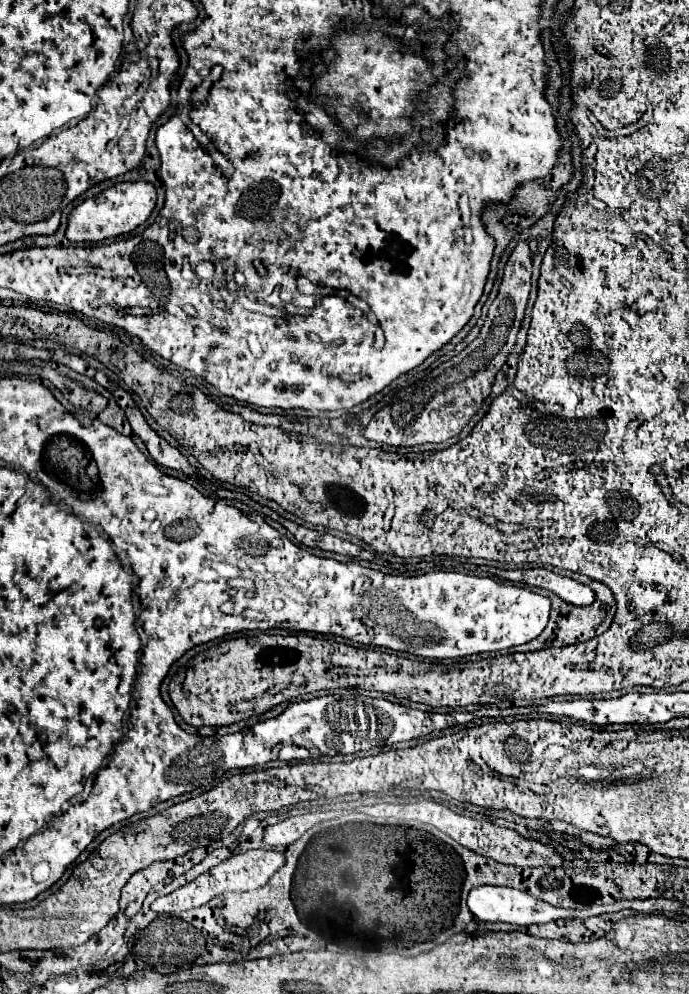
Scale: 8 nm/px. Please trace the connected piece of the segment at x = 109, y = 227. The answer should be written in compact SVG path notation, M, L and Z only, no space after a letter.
M143 180L115 184L103 194L89 198L73 208L73 212L69 214L69 226L65 236L71 242L103 242L107 238L129 234L149 218L155 204L157 204L157 190L153 184Z

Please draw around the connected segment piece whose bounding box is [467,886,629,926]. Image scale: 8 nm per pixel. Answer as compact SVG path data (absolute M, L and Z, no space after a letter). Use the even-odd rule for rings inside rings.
M477 886L469 892L467 898L469 910L479 918L487 922L509 922L509 924L519 924L519 926L531 926L531 924L547 924L553 920L585 920L591 916L599 916L603 912L619 912L629 908L629 902L615 902L611 906L593 906L585 910L563 910L557 906L551 906L543 900L535 900L527 892L515 890L515 888L503 888L503 886Z

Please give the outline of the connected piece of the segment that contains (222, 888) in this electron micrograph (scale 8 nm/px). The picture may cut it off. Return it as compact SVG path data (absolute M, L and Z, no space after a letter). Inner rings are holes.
M247 850L243 854L231 856L229 860L217 864L215 868L211 868L209 872L201 874L199 878L191 880L189 884L177 888L175 892L157 898L151 904L151 910L157 914L175 914L175 912L183 912L183 910L191 910L197 906L207 904L211 898L225 894L225 892L249 892L249 890L257 890L261 886L265 886L269 882L269 878L285 864L285 856L279 850Z

